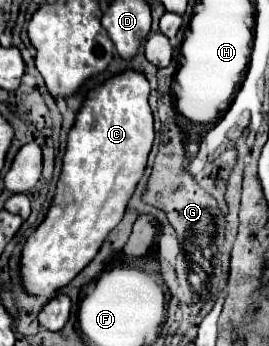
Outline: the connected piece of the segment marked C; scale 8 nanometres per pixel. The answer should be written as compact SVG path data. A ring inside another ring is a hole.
M132 70L114 76L108 82L88 92L86 102L76 116L76 124L68 134L68 148L64 154L64 166L58 178L52 206L44 222L30 234L22 250L20 272L24 288L30 294L52 296L60 286L66 286L96 256L104 238L122 220L126 204L132 198L134 188L144 174L146 158L154 142L154 128L152 128L154 120L152 120L152 110L148 106L148 94L150 94L148 80L144 78L144 74Z

